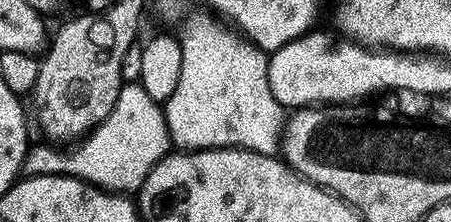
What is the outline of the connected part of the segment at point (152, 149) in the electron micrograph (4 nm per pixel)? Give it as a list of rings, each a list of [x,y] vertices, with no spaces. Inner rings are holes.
[[[138,83],[123,84],[117,103],[113,103],[113,111],[109,111],[107,118],[78,143],[70,147],[42,144],[32,144],[27,150],[25,169],[28,174],[75,177],[89,185],[124,195],[138,194],[149,171],[153,171],[155,164],[172,148],[163,105],[154,101]]]

